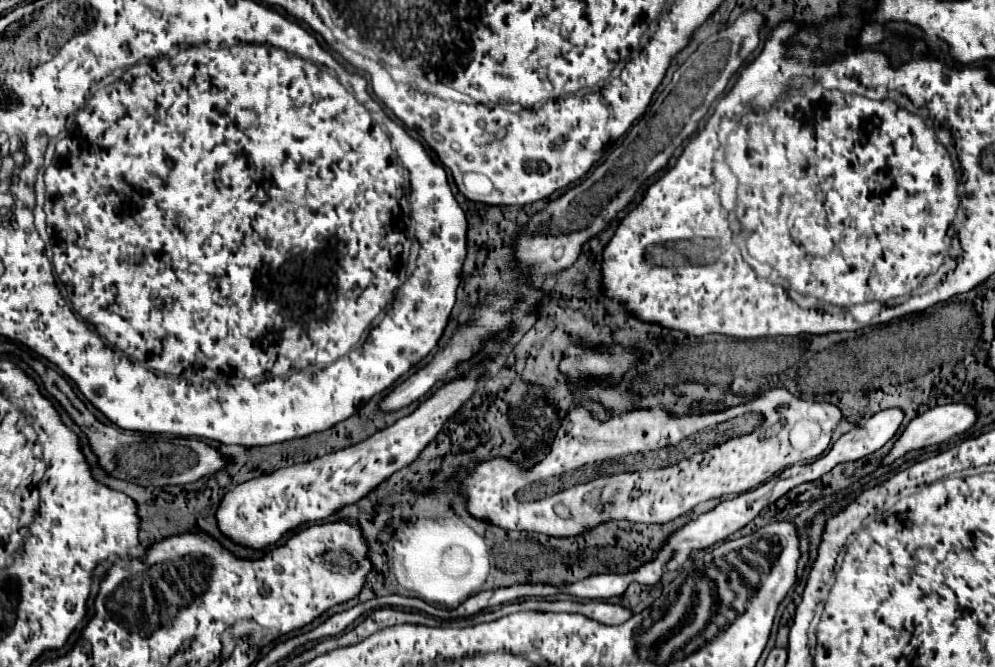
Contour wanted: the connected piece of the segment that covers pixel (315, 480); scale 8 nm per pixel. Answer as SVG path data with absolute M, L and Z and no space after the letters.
M475 369L463 379L445 383L411 415L399 419L395 425L383 431L377 431L359 445L329 453L309 463L277 469L269 475L237 485L223 497L217 509L219 529L243 547L263 549L277 543L281 535L293 527L309 521L321 523L343 505L363 499L367 493L371 493L371 489L375 489L375 485L379 485L379 481L387 479L391 473L403 469L403 465L409 465L415 461L415 457L419 457L431 437L441 431L443 423L453 417L453 413L467 403L469 397L473 397L479 375L481 371Z

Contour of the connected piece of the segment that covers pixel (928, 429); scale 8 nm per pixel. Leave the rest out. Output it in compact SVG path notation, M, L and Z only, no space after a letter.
M951 403L943 407L933 407L921 415L917 415L901 437L895 441L891 451L881 459L881 465L891 465L905 453L913 449L923 449L929 445L943 443L955 435L965 433L977 421L977 413L973 407L965 403Z

